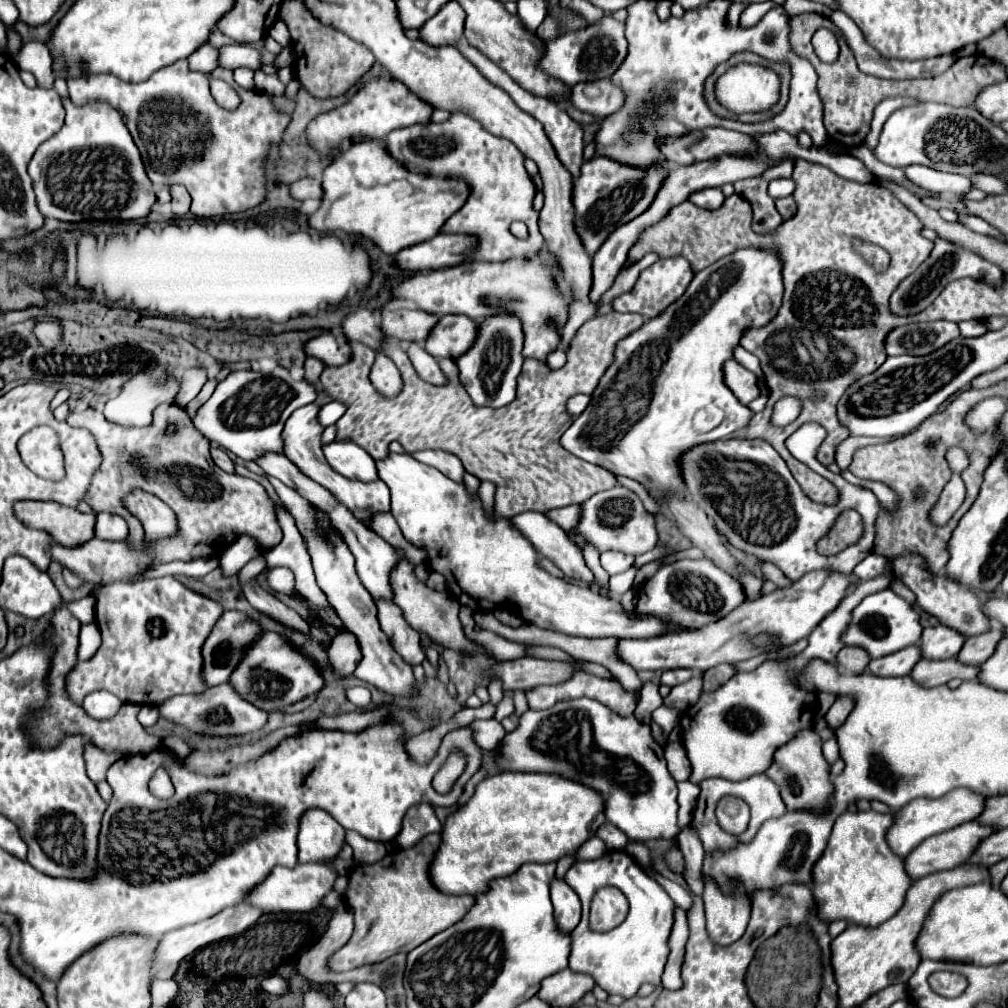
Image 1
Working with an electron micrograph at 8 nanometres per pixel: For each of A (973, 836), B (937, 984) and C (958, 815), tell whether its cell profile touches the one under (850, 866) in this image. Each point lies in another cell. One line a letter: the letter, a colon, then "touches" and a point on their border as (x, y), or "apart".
A: touches (906, 870)
B: apart
C: touches (888, 843)

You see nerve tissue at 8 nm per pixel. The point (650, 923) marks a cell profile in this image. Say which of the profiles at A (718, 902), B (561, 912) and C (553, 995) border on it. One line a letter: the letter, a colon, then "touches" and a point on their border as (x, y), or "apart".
A: apart
B: touches (580, 902)
C: touches (583, 972)

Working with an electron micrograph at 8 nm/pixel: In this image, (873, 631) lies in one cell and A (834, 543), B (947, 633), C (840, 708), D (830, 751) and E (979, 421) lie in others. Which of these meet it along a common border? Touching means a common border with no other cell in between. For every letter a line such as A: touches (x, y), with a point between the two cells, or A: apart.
A: apart
B: touches (920, 637)
C: apart
D: apart
E: apart

